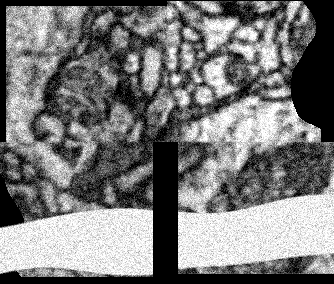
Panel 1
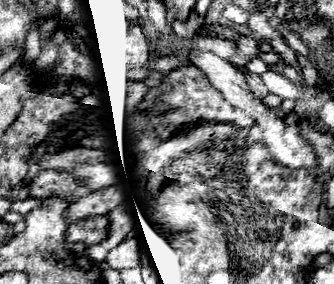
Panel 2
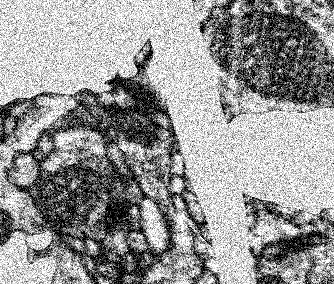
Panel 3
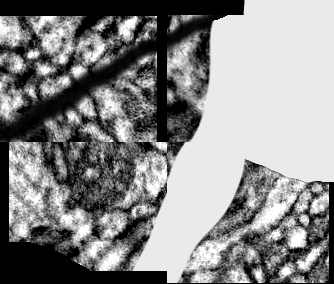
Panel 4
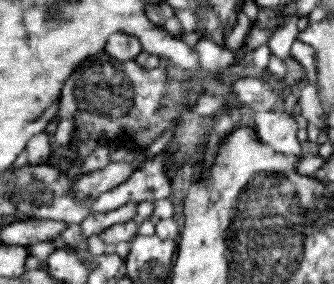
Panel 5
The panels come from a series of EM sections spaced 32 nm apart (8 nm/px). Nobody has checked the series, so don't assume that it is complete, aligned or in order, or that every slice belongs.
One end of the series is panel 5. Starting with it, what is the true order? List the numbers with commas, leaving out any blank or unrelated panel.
5, 1, 3, 4, 2

